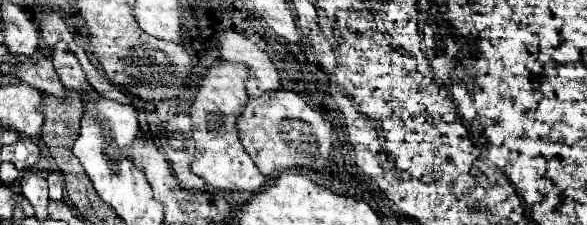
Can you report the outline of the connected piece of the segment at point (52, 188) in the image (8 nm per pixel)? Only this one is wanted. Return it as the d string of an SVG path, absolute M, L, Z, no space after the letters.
M59 173L47 175L49 181L49 199L51 201L61 201L63 199L63 177Z

